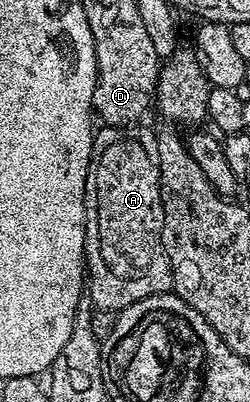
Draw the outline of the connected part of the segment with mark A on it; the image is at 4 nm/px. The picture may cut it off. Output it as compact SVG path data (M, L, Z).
M104 126L93 135L88 191L84 202L84 258L86 292L97 309L119 313L142 298L161 296L172 288L172 268L164 252L164 211L160 197L160 159L153 129Z

